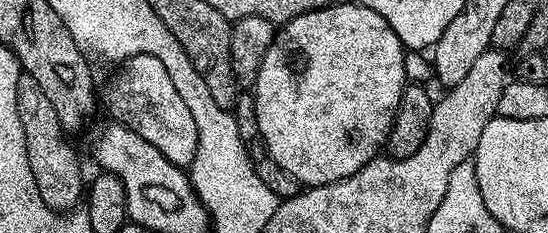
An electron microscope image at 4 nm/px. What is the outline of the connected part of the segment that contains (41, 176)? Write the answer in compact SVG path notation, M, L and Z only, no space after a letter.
M21 73L16 89L16 107L18 120L22 120L22 132L26 132L26 152L30 172L34 172L34 184L38 184L38 192L42 200L51 208L68 212L76 201L86 194L86 178L80 171L80 158L74 147L68 143L69 135L58 120L58 112L54 112L54 104L50 104L46 92L28 74Z

